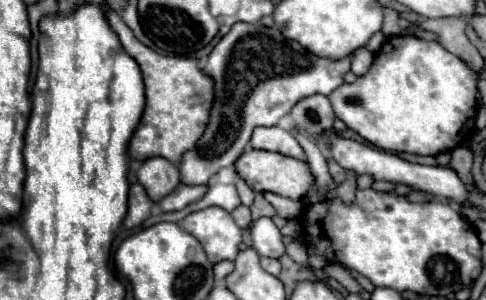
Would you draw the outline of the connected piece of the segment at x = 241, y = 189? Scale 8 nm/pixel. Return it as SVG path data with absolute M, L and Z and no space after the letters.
M234 173L234 185L236 185L236 189L238 189L238 195L240 195L240 199L242 199L242 203L244 205L252 205L252 201L254 201L254 191L240 179L240 175L238 173Z

